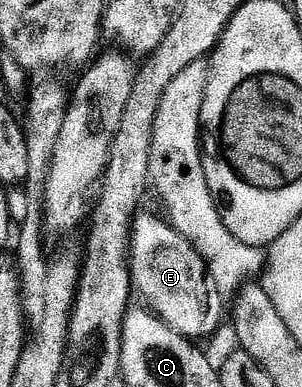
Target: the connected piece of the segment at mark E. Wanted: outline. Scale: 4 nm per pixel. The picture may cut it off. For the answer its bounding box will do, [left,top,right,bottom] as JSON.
[127,213,220,338]

